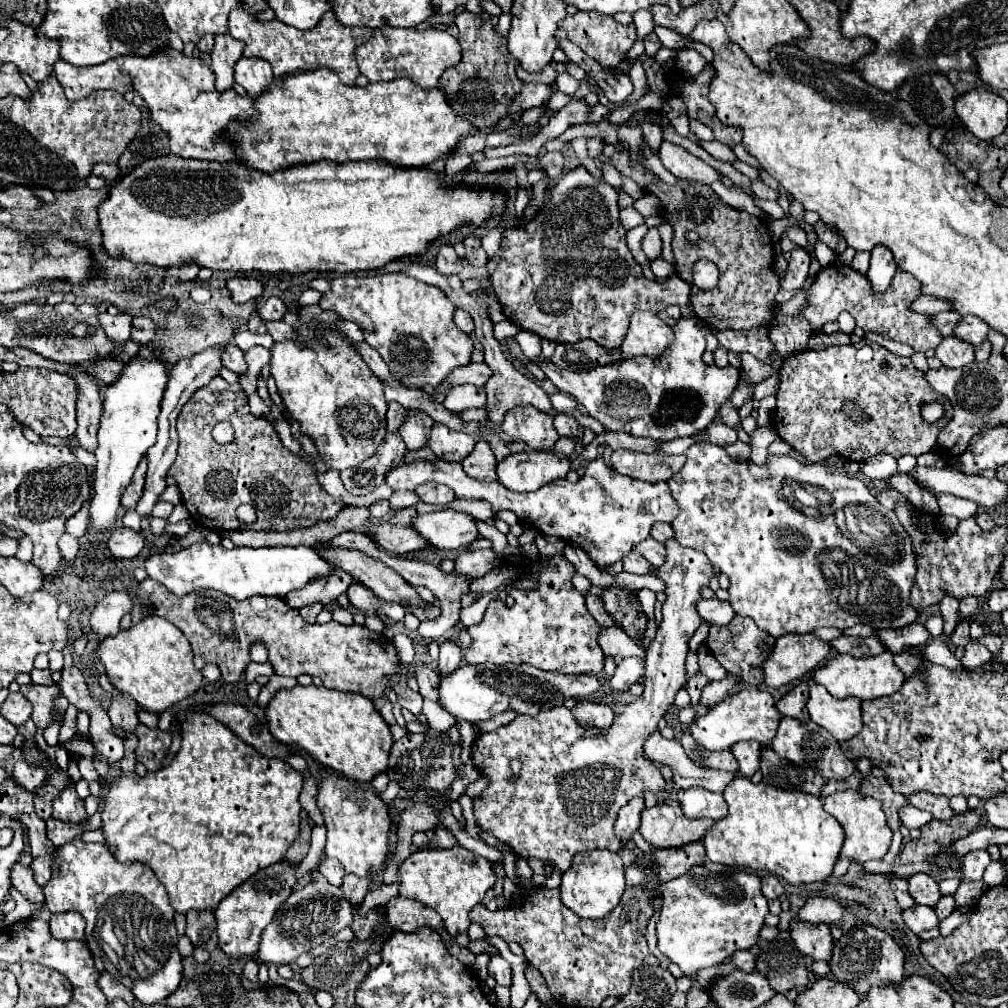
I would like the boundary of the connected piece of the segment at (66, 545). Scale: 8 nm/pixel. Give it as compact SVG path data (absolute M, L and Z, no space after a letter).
M64 532L60 542L58 542L58 546L60 546L60 552L62 552L64 560L74 560L76 558L76 554L78 554L78 540L74 536Z

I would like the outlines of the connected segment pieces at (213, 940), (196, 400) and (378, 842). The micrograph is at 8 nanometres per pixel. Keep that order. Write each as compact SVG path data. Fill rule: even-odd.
M202 910L202 912L188 912L186 914L188 924L186 924L186 936L192 940L194 946L204 948L212 952L218 946L218 936L216 936L216 920L212 910Z
M220 376L212 378L210 384L196 390L194 396L186 402L186 406L182 408L182 412L178 416L176 430L180 436L180 446L178 446L176 460L168 470L168 476L172 476L176 480L180 492L182 492L182 502L190 512L190 518L208 530L216 530L216 528L218 530L238 530L238 528L242 528L244 524L236 518L236 508L240 504L252 504L258 514L258 520L254 524L248 524L246 528L276 530L276 532L290 532L290 530L314 526L320 520L330 520L344 506L342 500L332 498L318 484L316 472L310 464L306 464L302 458L294 456L292 452L288 452L282 446L278 434L274 432L274 426L266 418L254 418L250 414L248 396L240 384L228 384ZM222 420L232 422L234 434L236 434L234 442L224 444L224 446L216 444L210 434L212 428Z
M326 774L318 786L316 806L322 812L328 840L326 856L340 860L346 874L356 876L376 876L388 856L388 832L390 832L390 812L388 806L370 790L340 774Z

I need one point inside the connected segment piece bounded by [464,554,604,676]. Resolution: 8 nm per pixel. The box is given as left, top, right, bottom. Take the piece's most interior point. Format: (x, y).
(550, 628)

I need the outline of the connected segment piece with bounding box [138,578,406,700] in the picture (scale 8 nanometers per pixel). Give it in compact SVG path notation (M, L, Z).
M144 578L138 584L138 604L142 606L142 614L148 614L148 610L154 610L156 616L166 618L168 622L176 624L186 638L192 644L194 650L194 664L200 670L204 664L216 664L222 672L224 682L238 682L240 674L250 662L250 644L256 640L262 640L268 646L268 662L272 664L274 672L278 676L292 676L298 678L300 674L308 674L312 678L320 678L326 688L334 690L346 690L346 692L358 692L370 700L378 700L386 686L392 682L394 674L404 674L406 666L398 660L396 650L392 642L384 634L376 634L368 630L366 626L342 626L338 622L328 622L328 624L308 624L300 618L298 610L292 610L290 606L284 604L280 598L264 598L264 596L252 596L242 602L214 590L206 592L190 592L182 598L174 596L172 592L166 592L162 584L158 584L152 578Z

